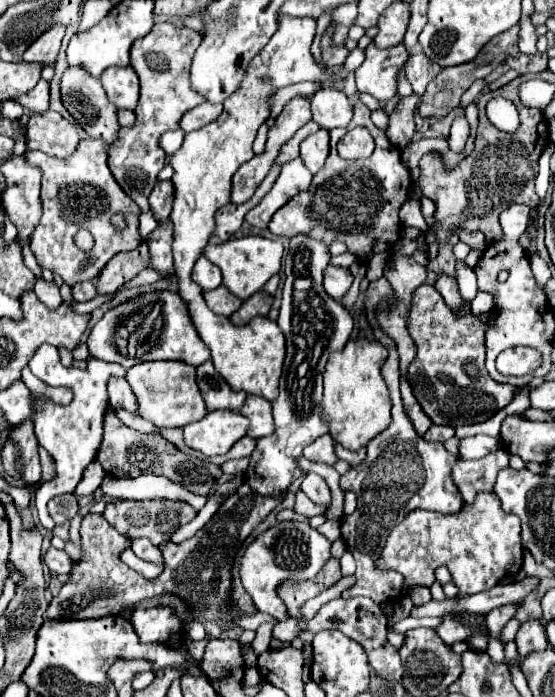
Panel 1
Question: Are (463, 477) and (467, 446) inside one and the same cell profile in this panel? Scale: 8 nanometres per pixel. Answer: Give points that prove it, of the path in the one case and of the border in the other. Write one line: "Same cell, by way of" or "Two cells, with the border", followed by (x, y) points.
Two cells, with the border (457, 458), (465, 460), (481, 459), (504, 447)

